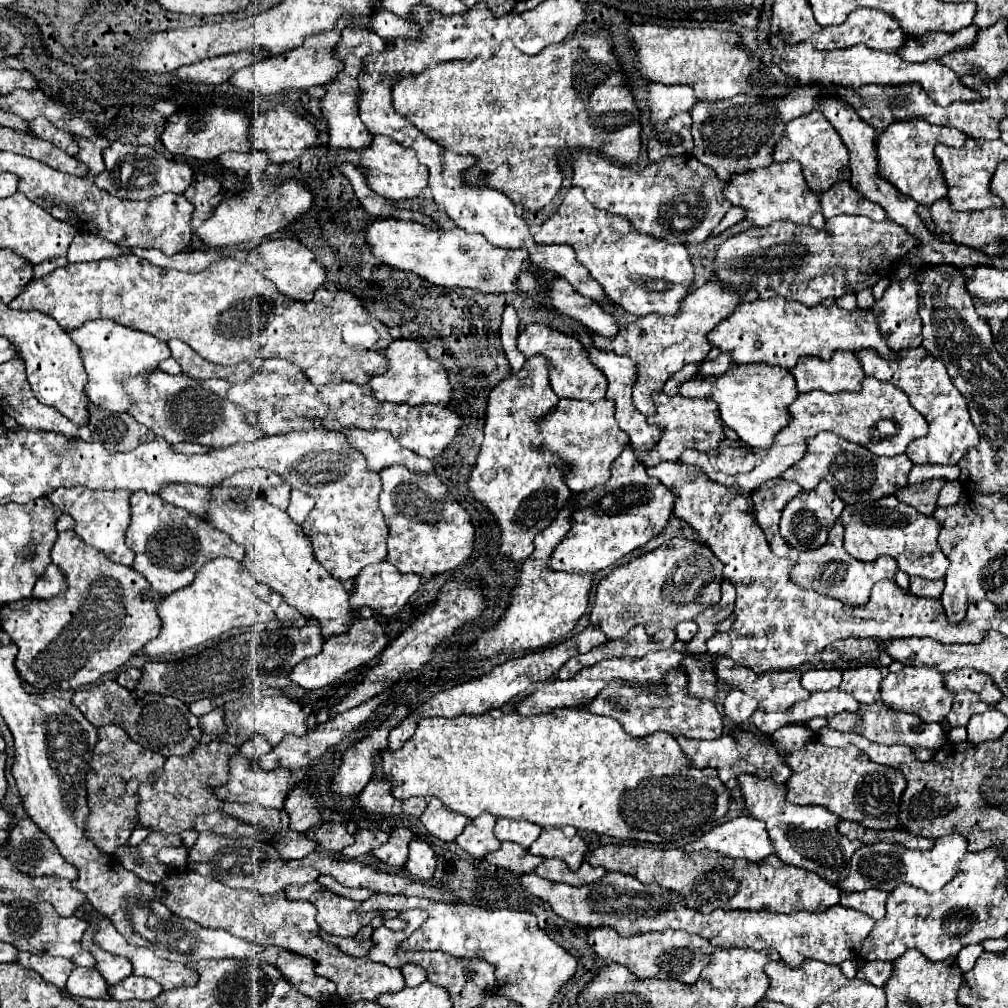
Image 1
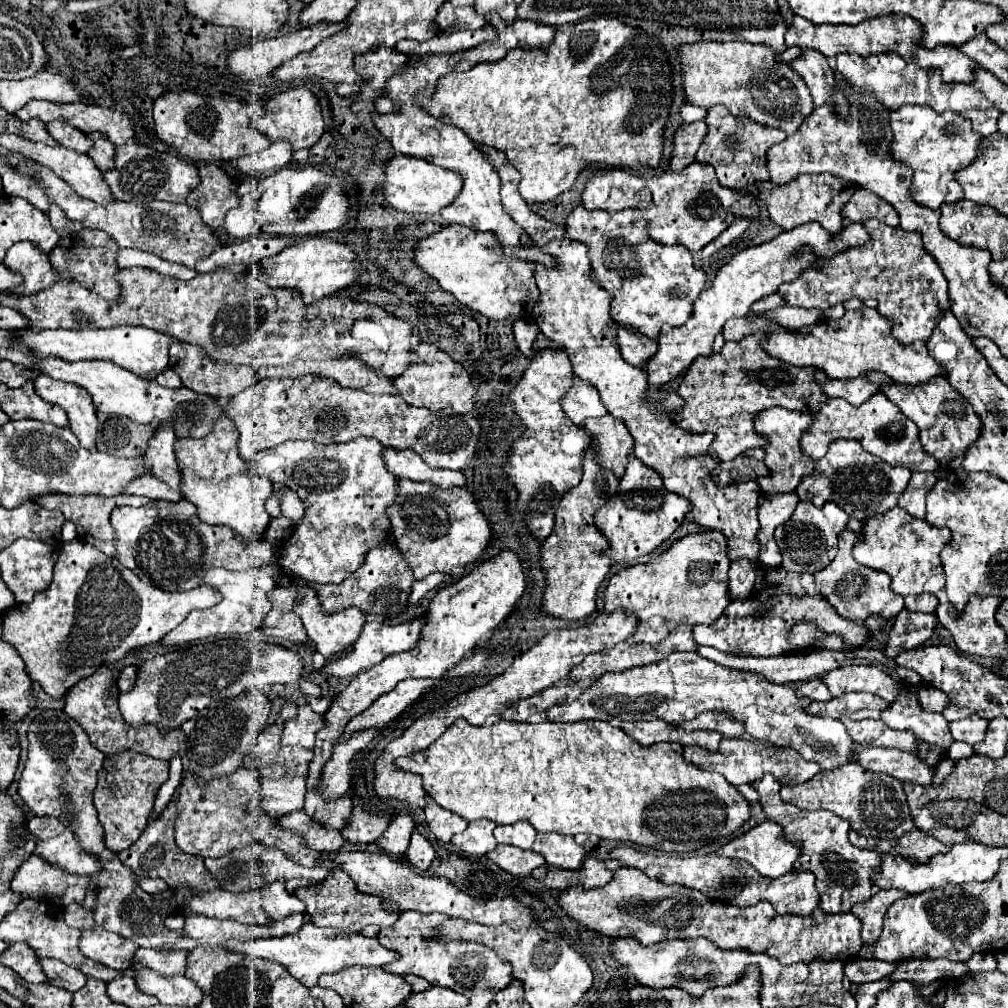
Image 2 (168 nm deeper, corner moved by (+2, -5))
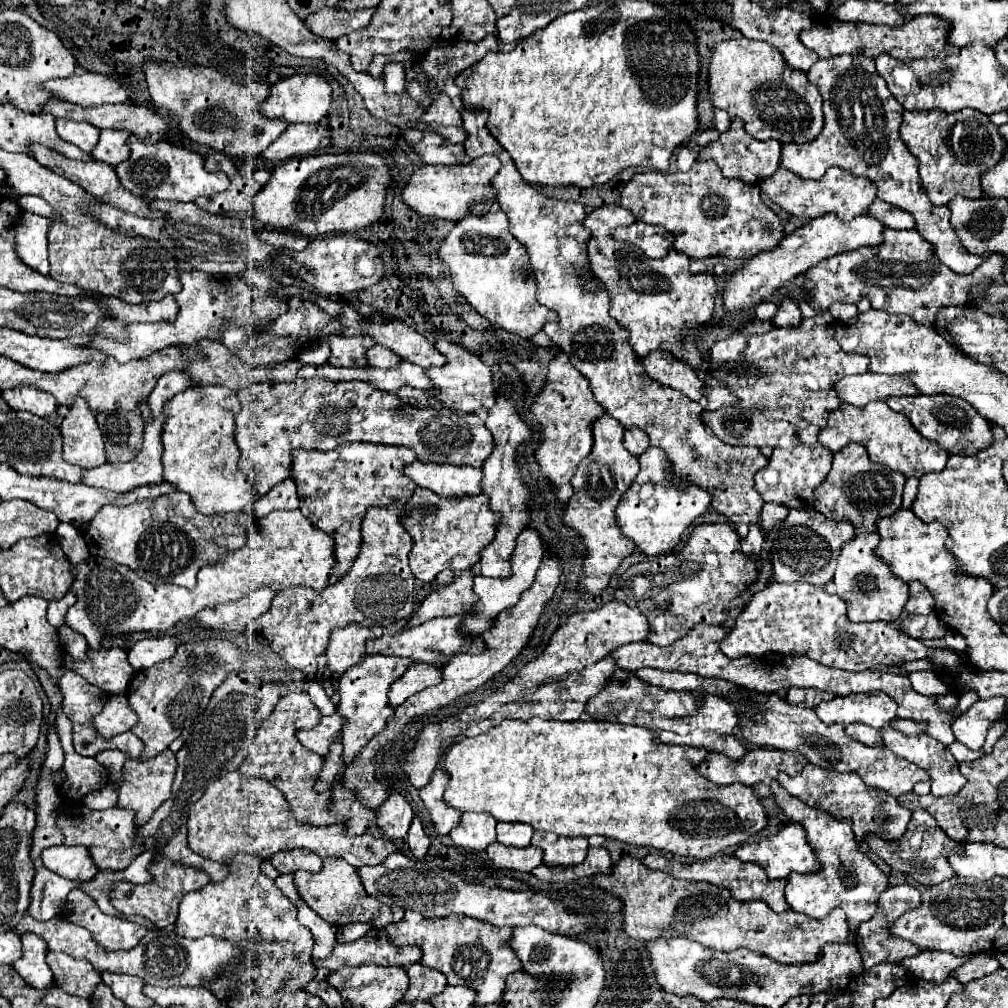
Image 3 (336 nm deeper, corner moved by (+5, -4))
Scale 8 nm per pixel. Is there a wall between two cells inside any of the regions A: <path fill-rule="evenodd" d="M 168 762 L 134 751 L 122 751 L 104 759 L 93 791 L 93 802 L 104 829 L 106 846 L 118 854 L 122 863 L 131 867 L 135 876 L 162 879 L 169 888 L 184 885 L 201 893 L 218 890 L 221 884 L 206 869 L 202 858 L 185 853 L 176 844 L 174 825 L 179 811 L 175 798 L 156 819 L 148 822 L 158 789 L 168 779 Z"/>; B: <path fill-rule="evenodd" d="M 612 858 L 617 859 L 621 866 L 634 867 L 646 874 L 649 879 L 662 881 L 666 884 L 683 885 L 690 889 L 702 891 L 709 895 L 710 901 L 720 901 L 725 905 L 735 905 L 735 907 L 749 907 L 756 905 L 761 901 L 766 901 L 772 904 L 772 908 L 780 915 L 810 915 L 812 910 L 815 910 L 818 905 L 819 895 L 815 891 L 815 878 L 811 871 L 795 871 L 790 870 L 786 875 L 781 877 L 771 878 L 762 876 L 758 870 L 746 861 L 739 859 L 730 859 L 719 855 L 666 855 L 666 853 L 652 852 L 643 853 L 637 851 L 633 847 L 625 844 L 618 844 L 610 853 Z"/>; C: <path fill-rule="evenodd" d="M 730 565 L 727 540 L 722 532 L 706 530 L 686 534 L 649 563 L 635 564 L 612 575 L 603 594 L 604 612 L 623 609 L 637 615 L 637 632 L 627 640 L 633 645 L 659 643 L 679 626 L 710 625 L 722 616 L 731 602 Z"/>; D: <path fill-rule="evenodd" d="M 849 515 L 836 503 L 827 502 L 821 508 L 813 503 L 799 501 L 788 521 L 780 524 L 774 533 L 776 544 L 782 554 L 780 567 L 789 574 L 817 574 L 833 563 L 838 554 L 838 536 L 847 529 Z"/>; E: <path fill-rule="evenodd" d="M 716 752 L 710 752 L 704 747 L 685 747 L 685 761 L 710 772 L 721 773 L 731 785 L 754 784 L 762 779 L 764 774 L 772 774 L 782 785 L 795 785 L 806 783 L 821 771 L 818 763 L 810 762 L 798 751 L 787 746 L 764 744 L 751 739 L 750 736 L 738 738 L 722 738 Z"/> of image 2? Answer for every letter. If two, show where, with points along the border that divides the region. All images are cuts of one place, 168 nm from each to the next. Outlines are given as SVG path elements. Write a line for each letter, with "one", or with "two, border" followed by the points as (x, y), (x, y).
A: two, border (148, 822), (132, 844), (117, 853)
B: one
C: one
D: one
E: one

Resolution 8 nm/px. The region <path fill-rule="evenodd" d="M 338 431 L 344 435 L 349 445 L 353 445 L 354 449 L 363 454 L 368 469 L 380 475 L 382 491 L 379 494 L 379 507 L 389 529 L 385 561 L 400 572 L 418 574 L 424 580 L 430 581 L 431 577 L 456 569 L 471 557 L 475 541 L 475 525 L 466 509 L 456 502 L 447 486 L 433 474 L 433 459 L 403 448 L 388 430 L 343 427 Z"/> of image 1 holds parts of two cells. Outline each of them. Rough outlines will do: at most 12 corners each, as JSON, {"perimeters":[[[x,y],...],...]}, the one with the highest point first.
{"perimeters":[[[343,427],[368,469],[434,471],[434,460],[407,450],[388,430]],[[379,472],[385,561],[426,581],[471,557],[475,525],[433,473]]]}

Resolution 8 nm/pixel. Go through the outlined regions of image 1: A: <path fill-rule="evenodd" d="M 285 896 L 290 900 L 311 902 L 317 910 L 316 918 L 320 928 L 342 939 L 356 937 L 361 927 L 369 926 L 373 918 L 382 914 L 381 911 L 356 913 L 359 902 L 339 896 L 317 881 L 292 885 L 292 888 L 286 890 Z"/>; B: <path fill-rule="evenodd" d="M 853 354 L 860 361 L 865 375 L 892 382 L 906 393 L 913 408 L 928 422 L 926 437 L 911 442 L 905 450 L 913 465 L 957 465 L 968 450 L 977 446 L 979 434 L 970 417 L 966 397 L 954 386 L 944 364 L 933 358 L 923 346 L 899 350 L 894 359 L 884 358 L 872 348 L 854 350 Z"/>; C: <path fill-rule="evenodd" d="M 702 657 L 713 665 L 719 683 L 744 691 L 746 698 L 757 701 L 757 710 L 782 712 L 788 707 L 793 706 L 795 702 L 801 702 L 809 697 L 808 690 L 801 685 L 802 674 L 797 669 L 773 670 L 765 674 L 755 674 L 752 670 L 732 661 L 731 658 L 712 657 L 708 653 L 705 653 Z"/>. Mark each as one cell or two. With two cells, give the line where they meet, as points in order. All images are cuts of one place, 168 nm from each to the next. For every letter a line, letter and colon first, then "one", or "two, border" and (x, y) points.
A: one
B: one
C: one

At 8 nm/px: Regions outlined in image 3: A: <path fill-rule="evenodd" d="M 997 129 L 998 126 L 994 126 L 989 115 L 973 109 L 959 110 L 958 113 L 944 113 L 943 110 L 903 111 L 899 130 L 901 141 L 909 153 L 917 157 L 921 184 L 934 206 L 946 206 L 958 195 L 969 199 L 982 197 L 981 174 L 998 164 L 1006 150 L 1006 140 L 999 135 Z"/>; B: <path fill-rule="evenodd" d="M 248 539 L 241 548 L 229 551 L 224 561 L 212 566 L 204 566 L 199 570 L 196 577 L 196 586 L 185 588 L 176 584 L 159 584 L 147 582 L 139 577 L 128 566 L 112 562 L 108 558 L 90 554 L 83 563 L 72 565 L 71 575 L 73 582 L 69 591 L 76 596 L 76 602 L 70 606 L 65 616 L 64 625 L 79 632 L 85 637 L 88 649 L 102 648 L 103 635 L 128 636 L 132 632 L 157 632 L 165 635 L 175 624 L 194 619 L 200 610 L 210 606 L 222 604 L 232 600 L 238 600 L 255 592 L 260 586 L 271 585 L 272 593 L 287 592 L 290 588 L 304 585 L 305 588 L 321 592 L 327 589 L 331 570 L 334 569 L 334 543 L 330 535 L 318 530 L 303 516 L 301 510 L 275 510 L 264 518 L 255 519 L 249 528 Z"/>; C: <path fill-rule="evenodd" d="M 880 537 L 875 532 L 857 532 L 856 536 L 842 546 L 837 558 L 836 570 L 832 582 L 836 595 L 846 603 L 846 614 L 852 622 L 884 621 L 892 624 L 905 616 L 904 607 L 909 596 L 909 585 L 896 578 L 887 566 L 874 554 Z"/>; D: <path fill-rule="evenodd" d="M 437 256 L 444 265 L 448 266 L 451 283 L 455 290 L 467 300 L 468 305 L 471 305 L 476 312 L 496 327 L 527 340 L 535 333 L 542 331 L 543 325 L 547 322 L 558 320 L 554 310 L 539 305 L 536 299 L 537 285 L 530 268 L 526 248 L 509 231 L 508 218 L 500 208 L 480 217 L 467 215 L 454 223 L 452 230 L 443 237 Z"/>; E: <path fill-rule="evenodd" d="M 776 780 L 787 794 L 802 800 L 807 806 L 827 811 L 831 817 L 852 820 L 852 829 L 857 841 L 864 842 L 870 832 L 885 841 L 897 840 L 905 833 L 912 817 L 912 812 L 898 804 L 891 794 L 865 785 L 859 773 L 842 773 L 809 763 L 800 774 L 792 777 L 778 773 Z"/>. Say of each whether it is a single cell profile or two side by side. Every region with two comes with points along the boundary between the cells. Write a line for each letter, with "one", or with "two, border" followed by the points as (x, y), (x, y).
A: one
B: one
C: one
D: one
E: one

